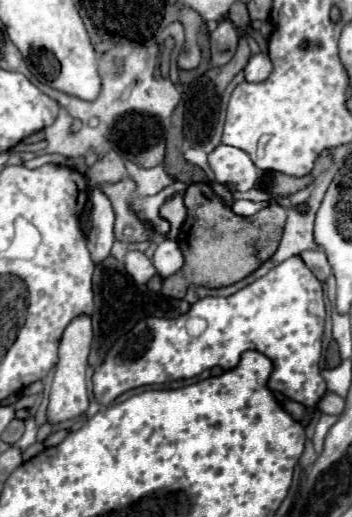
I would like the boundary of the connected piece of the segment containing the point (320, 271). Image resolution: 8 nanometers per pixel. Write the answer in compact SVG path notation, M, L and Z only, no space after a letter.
M321 250L301 252L299 258L305 262L305 266L307 266L321 282L325 282L325 280L331 276L331 266L329 266L329 262L327 262L327 256L323 256Z

